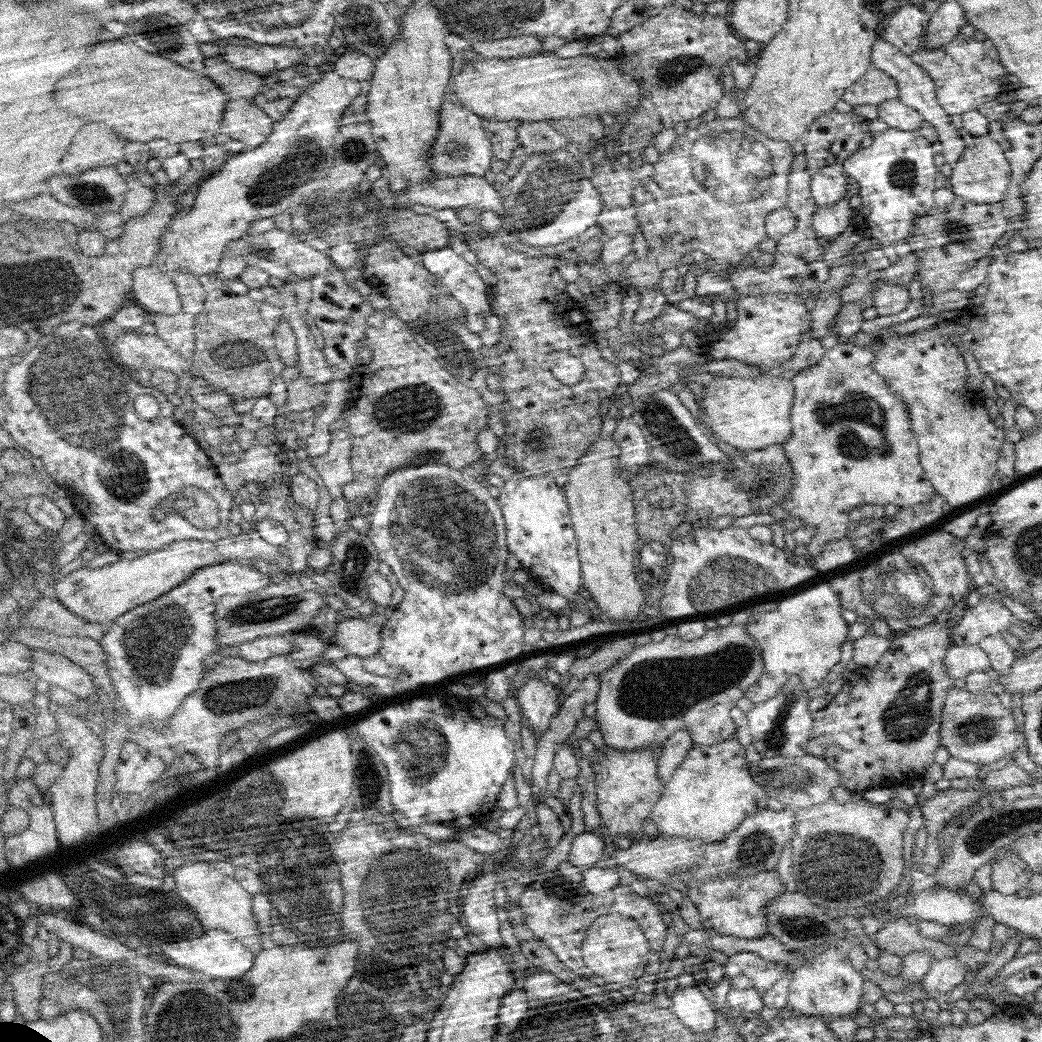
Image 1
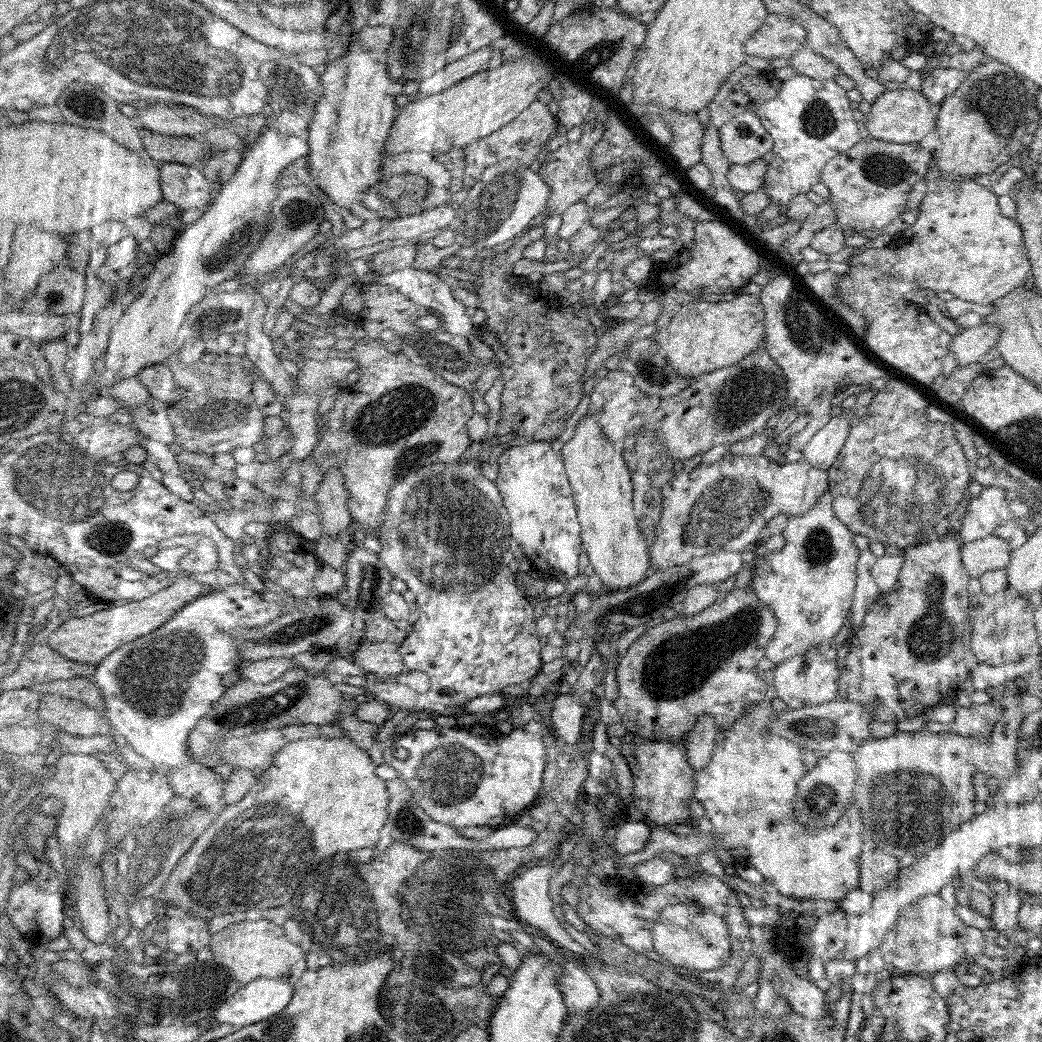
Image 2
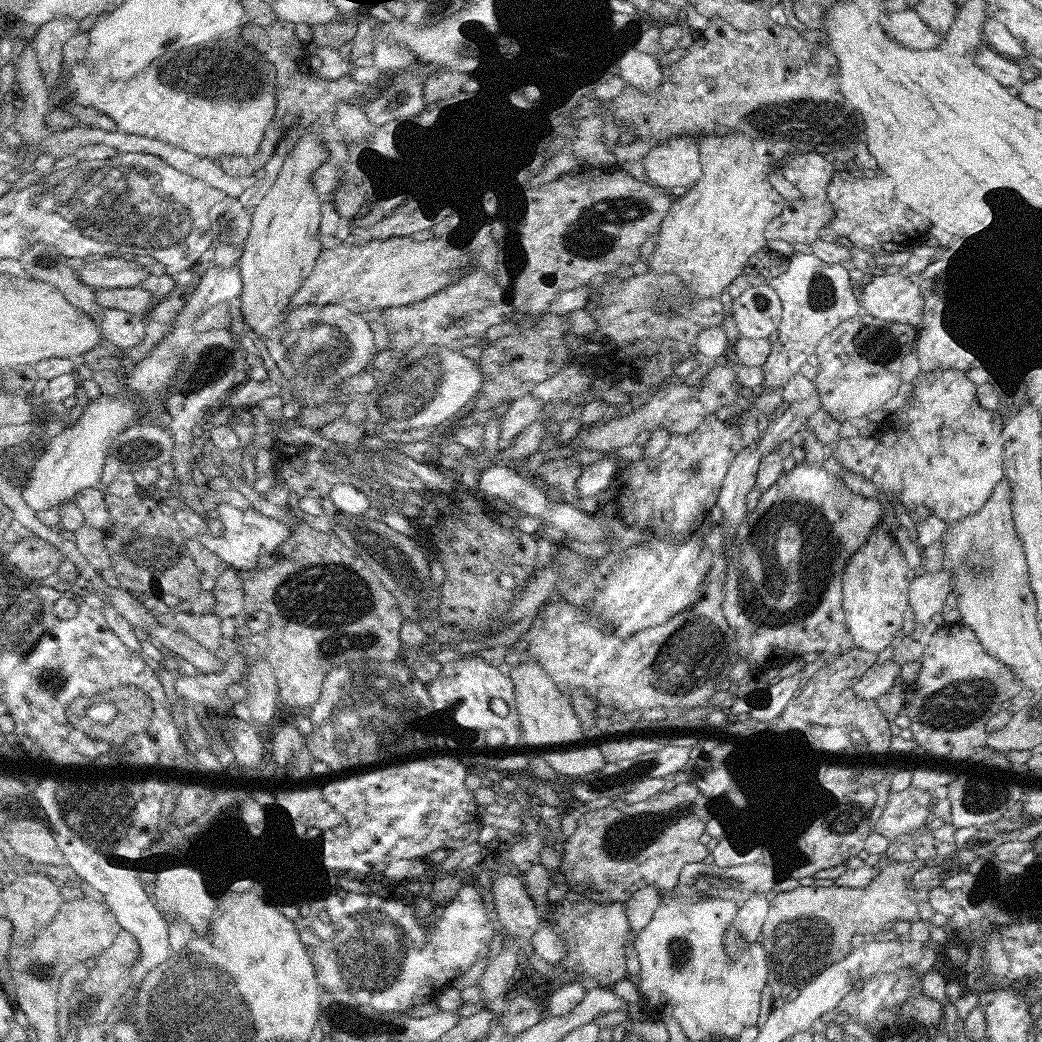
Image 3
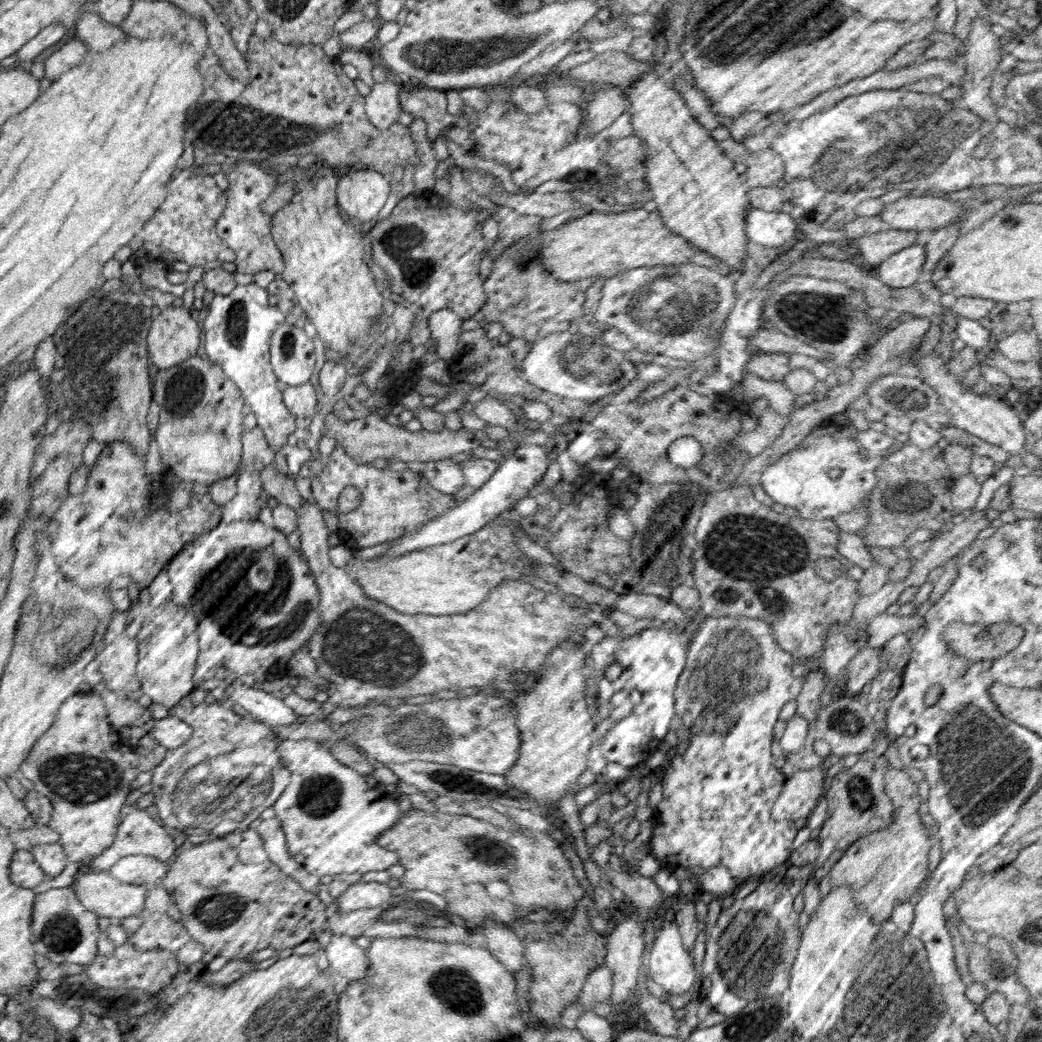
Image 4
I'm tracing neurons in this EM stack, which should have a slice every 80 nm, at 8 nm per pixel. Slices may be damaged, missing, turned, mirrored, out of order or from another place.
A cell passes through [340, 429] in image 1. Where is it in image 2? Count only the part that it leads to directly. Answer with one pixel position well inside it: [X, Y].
[331, 497]

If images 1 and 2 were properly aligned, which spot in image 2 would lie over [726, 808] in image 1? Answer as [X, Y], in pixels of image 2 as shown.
[775, 772]

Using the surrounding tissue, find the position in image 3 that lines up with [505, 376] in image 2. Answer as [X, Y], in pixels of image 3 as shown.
[442, 580]

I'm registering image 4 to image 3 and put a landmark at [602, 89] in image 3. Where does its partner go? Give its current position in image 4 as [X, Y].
[411, 114]

